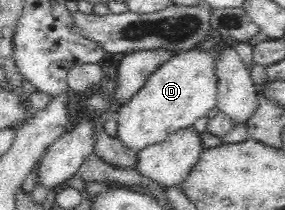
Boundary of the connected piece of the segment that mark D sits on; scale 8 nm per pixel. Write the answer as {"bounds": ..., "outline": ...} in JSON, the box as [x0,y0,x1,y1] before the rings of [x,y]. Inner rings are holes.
{"bounds":[118,45,216,153],"outline":[[[199,45],[194,49],[180,50],[168,62],[161,64],[130,100],[118,105],[118,141],[128,151],[140,153],[145,148],[161,144],[172,132],[193,126],[216,104],[213,49],[209,45]]]}

